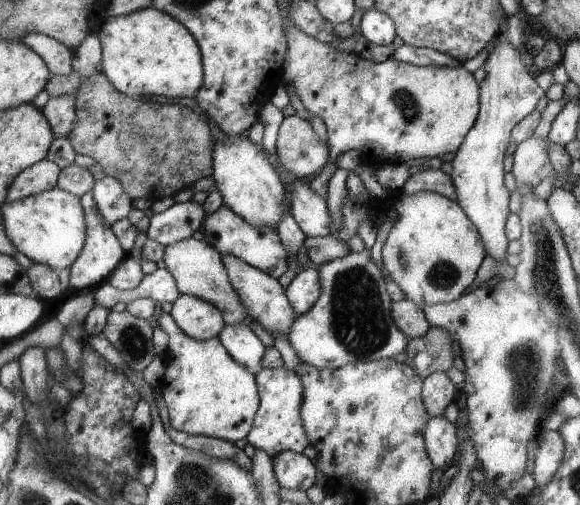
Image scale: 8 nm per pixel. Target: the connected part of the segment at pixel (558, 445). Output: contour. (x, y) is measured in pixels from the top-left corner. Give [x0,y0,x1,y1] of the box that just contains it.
[532,431,564,488]

